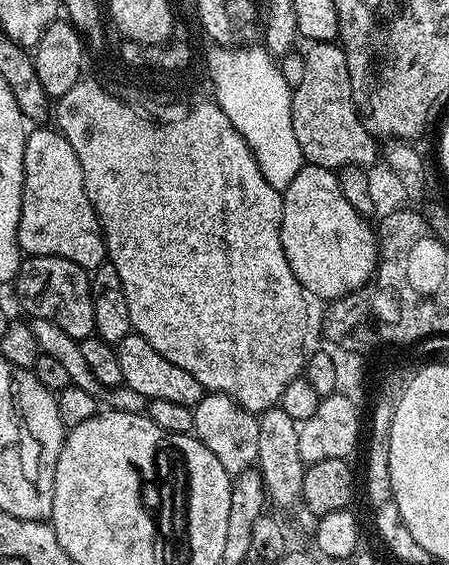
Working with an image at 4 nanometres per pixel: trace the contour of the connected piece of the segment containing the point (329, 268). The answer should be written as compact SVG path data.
M305 165L282 194L282 249L286 253L286 261L290 261L290 269L294 269L294 277L298 277L305 292L309 296L321 295L327 301L335 301L365 286L378 266L378 235L373 228L372 231L368 228L369 220L359 215L350 201L346 201L337 172Z

